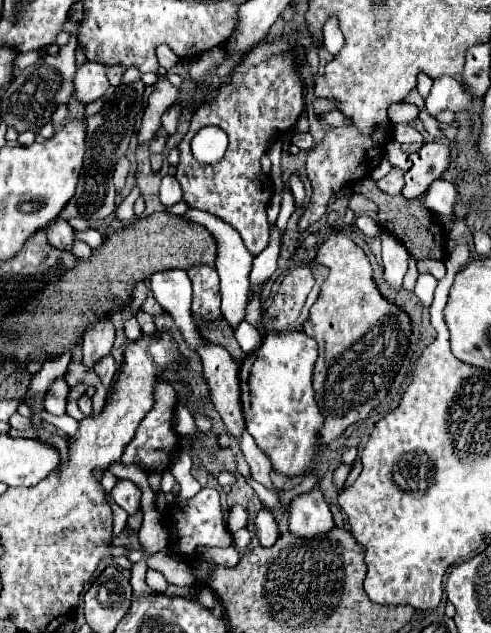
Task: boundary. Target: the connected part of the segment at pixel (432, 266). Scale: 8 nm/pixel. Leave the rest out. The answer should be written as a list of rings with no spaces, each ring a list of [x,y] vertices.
[[[424,259],[417,262],[419,273],[430,272],[437,280],[446,274],[446,267],[442,260]]]

